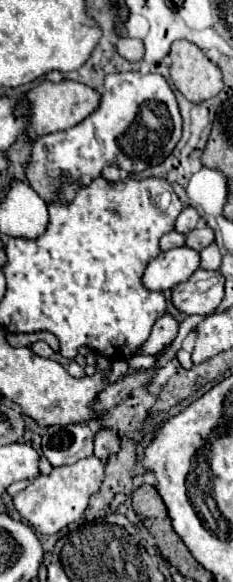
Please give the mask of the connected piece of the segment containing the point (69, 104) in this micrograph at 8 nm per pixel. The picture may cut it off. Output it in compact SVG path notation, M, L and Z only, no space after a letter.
M65 80L65 82L41 82L39 86L35 86L31 92L27 92L27 100L29 108L19 106L17 114L29 114L29 128L27 134L31 138L39 138L43 134L51 134L51 132L59 132L59 130L67 130L77 126L79 122L83 122L89 114L93 114L99 108L101 102L101 94L95 88L89 88L87 84L75 82L75 80Z

